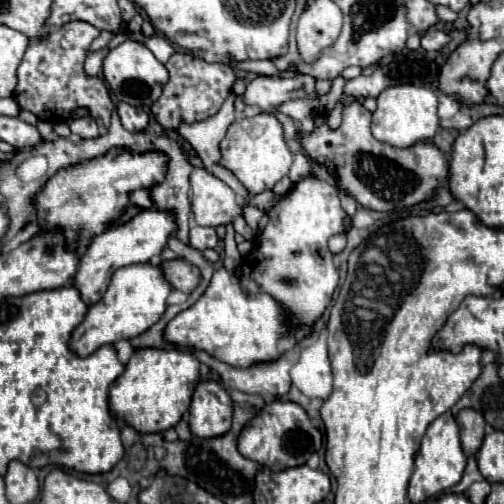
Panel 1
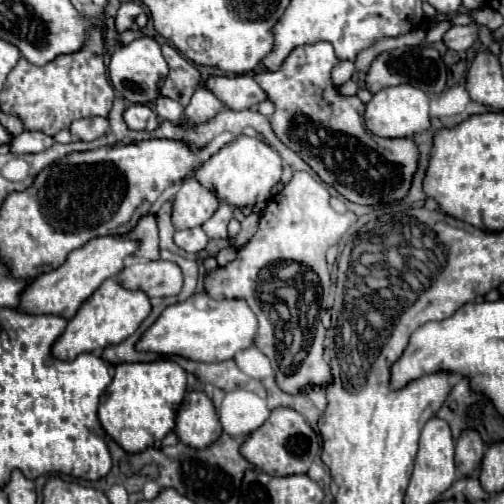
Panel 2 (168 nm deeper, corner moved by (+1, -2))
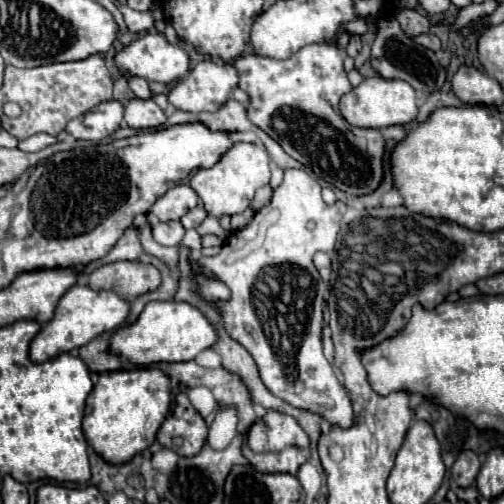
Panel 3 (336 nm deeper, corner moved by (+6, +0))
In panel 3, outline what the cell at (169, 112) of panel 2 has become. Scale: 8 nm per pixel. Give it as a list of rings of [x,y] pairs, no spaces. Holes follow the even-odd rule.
[[[133,77],[133,79],[129,79],[129,87],[131,87],[131,91],[133,91],[139,99],[151,99],[151,97],[153,97],[153,91],[151,91],[147,79]]]

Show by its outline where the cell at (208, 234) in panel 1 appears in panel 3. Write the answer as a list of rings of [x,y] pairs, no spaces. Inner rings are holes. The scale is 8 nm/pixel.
[[[153,221],[153,237],[157,243],[167,247],[177,247],[185,235],[185,227],[179,221],[167,221],[167,223],[155,223]]]

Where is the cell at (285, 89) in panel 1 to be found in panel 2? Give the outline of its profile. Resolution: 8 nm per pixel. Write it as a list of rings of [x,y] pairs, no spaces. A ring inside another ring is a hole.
[[[248,73],[236,77],[210,75],[206,79],[206,89],[212,91],[228,109],[234,111],[256,107],[260,101],[266,99],[266,93],[262,93],[258,83]]]

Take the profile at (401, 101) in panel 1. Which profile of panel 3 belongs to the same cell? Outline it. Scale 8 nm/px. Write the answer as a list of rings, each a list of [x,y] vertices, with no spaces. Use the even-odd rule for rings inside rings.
[[[379,75],[363,79],[359,87],[347,93],[341,99],[341,113],[353,127],[391,127],[391,125],[409,125],[417,117],[417,95],[415,89],[405,81],[387,81]]]

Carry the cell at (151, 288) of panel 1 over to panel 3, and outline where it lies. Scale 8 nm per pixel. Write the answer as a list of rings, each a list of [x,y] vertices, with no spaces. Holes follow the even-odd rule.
[[[75,285],[61,297],[55,317],[49,323],[45,323],[37,337],[31,341],[29,355],[35,363],[43,363],[51,357],[57,357],[57,353],[79,349],[85,343],[99,337],[101,333],[121,327],[127,321],[127,317],[129,303],[115,291],[95,291],[89,285]]]

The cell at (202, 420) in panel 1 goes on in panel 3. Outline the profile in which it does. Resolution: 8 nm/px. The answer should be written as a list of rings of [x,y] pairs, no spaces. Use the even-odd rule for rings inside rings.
[[[179,393],[175,397],[175,405],[171,407],[167,419],[157,433],[157,441],[179,455],[191,457],[201,451],[205,439],[207,425],[203,417],[195,411],[189,397],[185,393]]]

